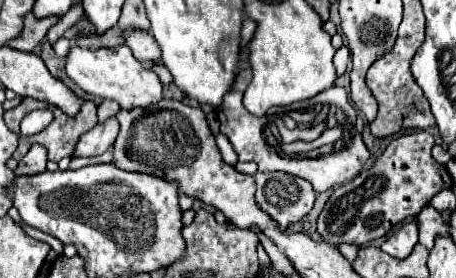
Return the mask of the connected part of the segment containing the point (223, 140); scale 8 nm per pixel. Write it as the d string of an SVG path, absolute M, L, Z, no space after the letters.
M217 133L217 135L215 135L215 141L217 141L217 147L219 147L221 155L223 155L223 161L229 163L229 165L235 165L235 163L237 163L237 157L235 157L233 147L231 147L231 143L227 141L227 137L225 137L223 133Z

